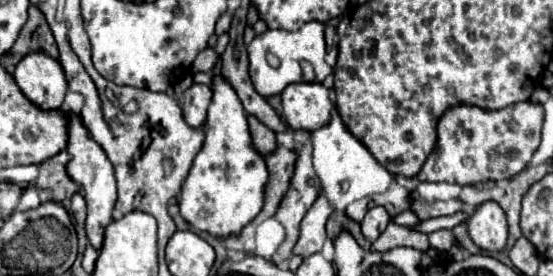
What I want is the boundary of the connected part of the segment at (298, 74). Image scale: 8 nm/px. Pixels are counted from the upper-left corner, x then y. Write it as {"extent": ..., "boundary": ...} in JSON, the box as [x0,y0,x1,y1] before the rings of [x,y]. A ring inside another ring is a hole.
{"extent":[249,20,333,98],"boundary":[[[317,20],[307,22],[305,26],[301,26],[301,30],[297,32],[289,32],[289,30],[267,30],[259,36],[253,38],[253,42],[249,44],[249,76],[251,82],[255,86],[255,90],[263,96],[263,98],[271,98],[281,94],[289,84],[299,84],[303,82],[303,70],[301,70],[301,62],[307,60],[313,64],[315,68],[315,82],[323,82],[333,68],[325,62],[325,26]],[[273,54],[279,64],[271,66],[267,62],[267,56]]]}

